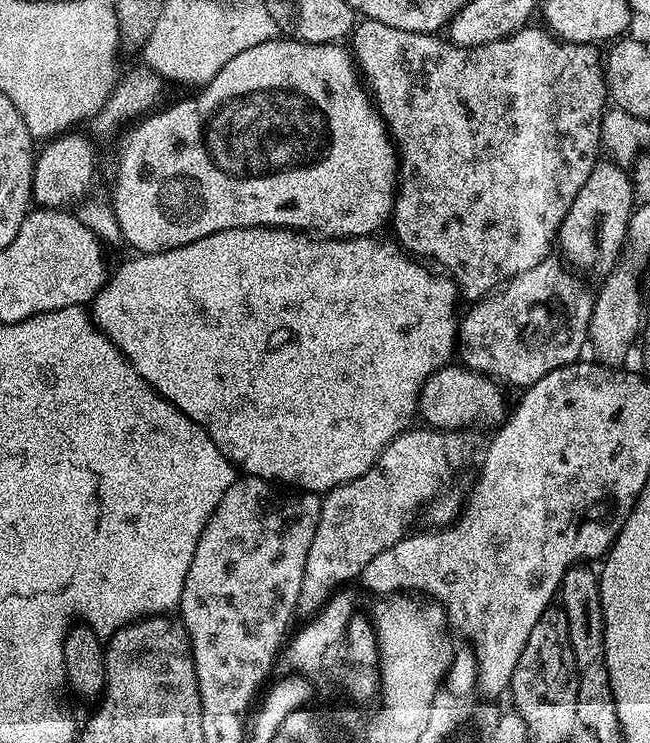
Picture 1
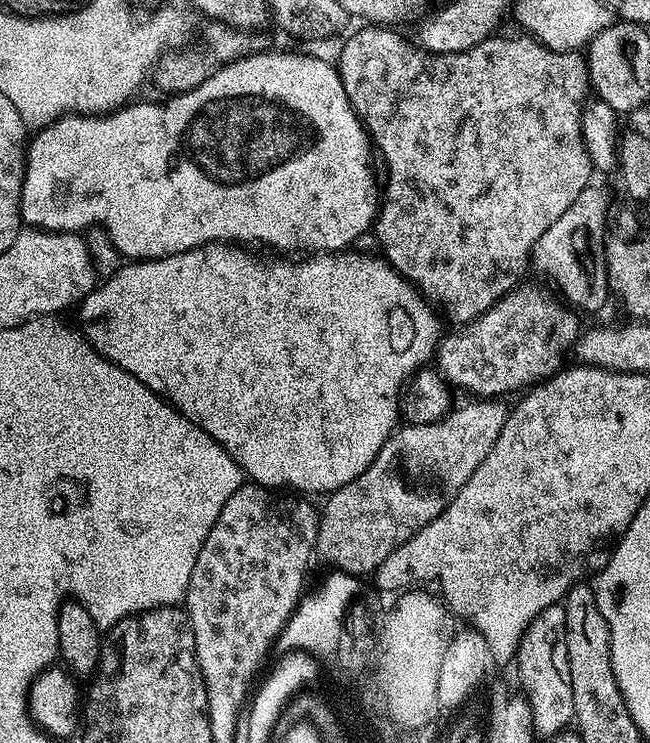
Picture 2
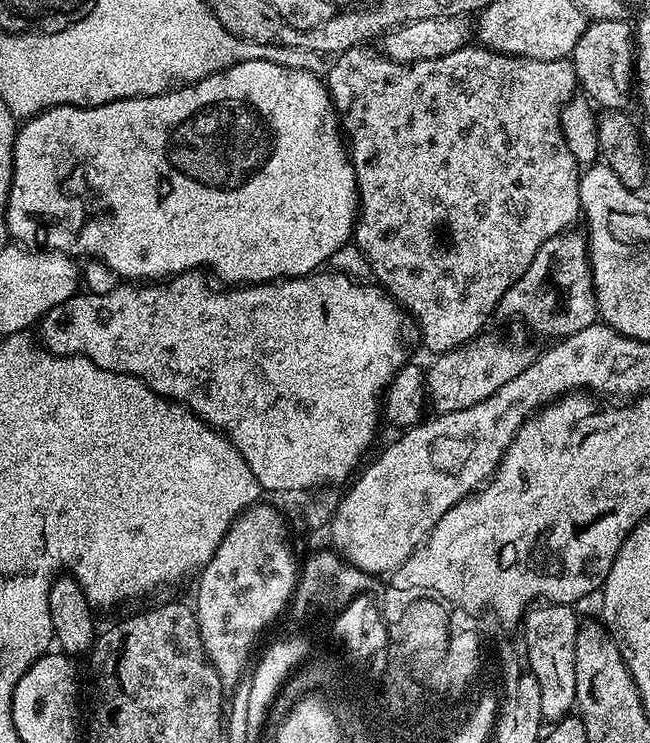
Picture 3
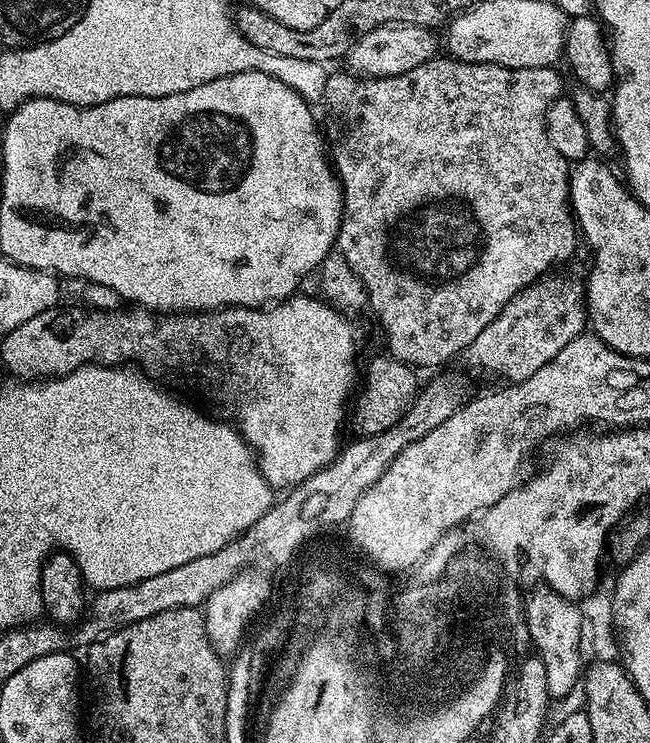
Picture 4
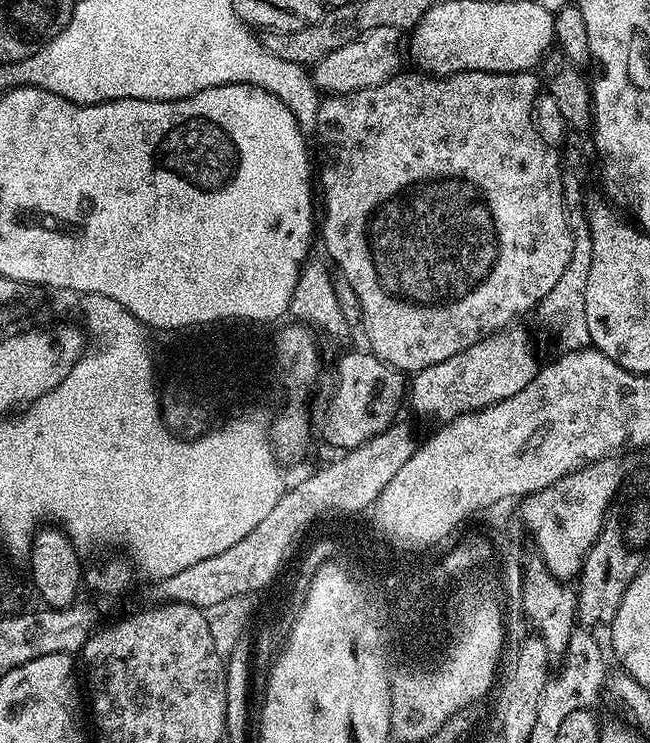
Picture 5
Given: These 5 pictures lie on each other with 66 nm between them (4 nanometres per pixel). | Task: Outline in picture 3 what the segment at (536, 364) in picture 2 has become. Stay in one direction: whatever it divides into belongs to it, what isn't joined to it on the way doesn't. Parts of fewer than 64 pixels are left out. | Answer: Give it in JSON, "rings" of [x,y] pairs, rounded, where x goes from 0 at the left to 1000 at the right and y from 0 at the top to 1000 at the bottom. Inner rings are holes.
{"rings":[[[751,451],[731,452],[706,468],[678,474],[666,483],[671,486],[665,491],[657,491],[655,538],[666,556],[717,552],[754,536],[766,525],[766,520],[778,520],[778,514],[797,509],[797,503],[817,493],[822,474],[809,464]]]}

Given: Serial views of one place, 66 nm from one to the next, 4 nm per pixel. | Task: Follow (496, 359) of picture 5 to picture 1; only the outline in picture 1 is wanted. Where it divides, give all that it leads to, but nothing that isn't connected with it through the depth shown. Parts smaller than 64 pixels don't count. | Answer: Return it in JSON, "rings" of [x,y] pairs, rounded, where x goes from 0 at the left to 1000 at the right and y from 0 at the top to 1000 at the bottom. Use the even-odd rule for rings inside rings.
{"rings":[[[946,218],[934,219],[918,219],[908,240],[895,245],[895,256],[877,272],[877,283],[858,314],[858,339],[862,334],[866,354],[900,373],[928,374],[948,359],[966,320],[966,296],[975,279],[968,233]]]}

